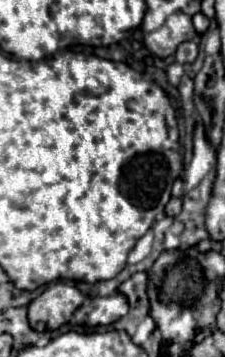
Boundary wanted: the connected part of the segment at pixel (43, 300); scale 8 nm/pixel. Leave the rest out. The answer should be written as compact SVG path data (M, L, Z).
M65 282L51 284L43 294L39 294L29 304L29 324L31 328L45 332L57 330L67 324L73 312L83 304L83 294Z

